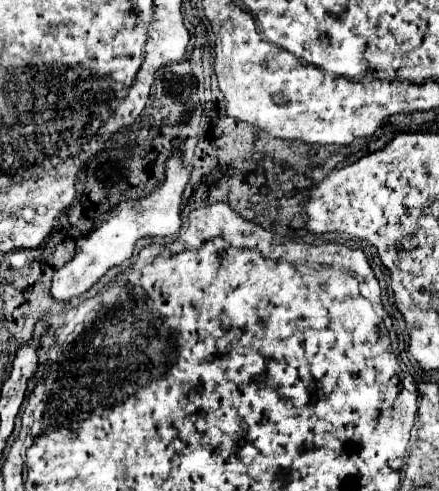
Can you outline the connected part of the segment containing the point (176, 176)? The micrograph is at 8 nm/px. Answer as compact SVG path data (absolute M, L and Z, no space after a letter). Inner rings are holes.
M175 150L165 162L165 180L161 186L157 186L151 194L143 198L119 202L111 212L103 214L103 222L99 222L95 230L91 230L89 234L77 240L75 258L55 272L51 296L57 300L71 300L87 292L109 268L131 258L135 242L139 238L173 236L181 228L179 204L181 204L181 196L189 178L191 178L191 164L183 164L179 150Z

